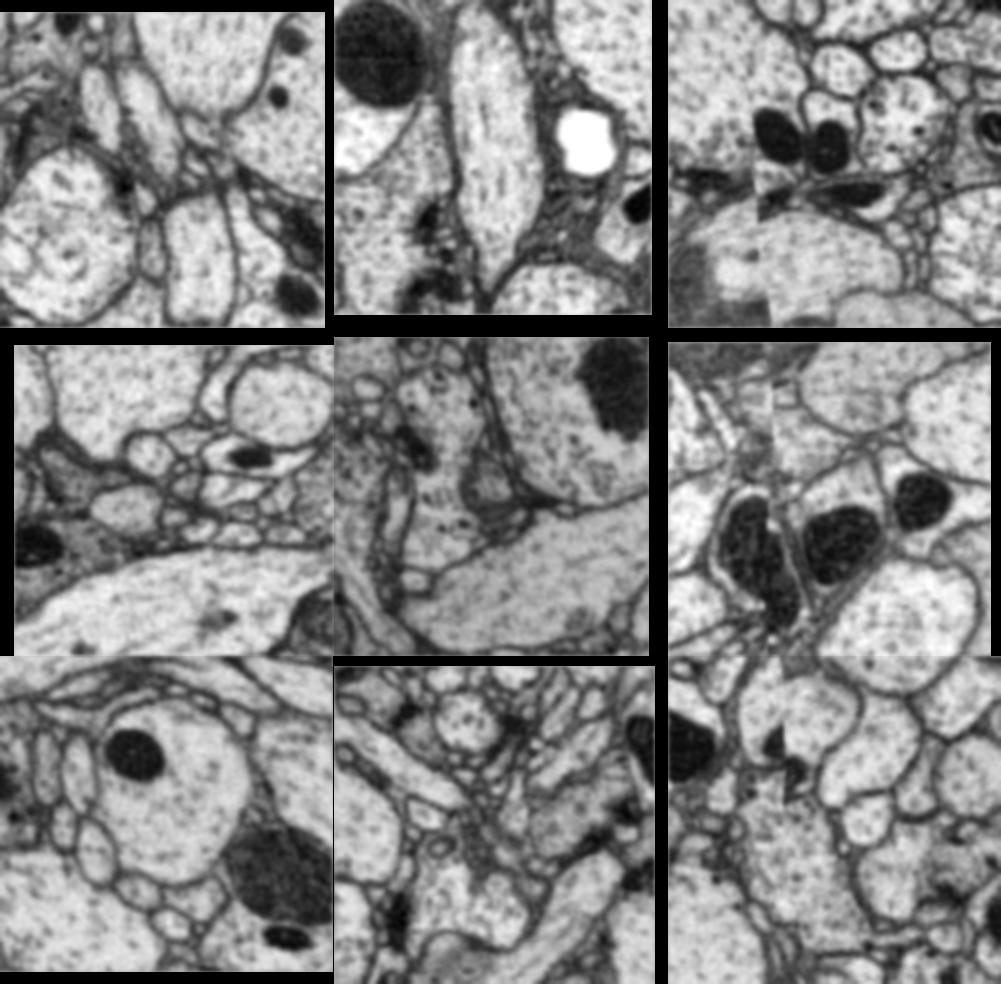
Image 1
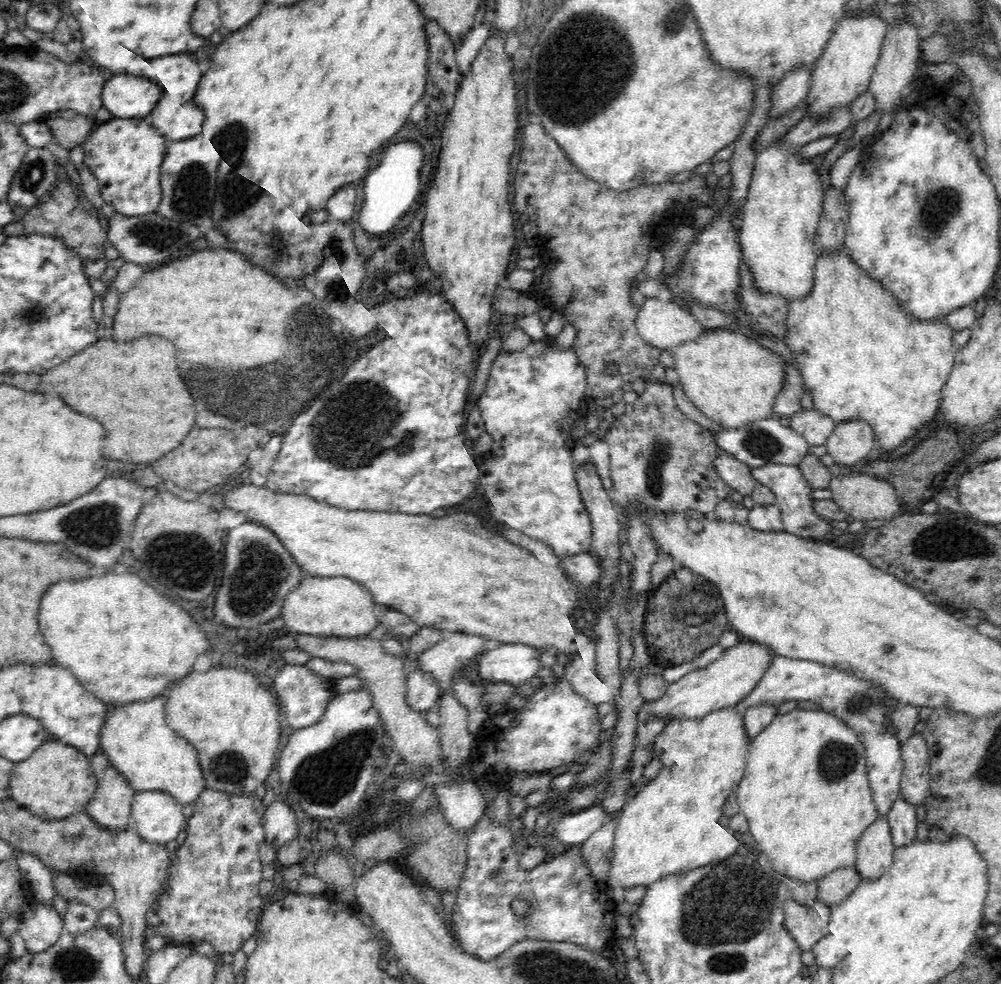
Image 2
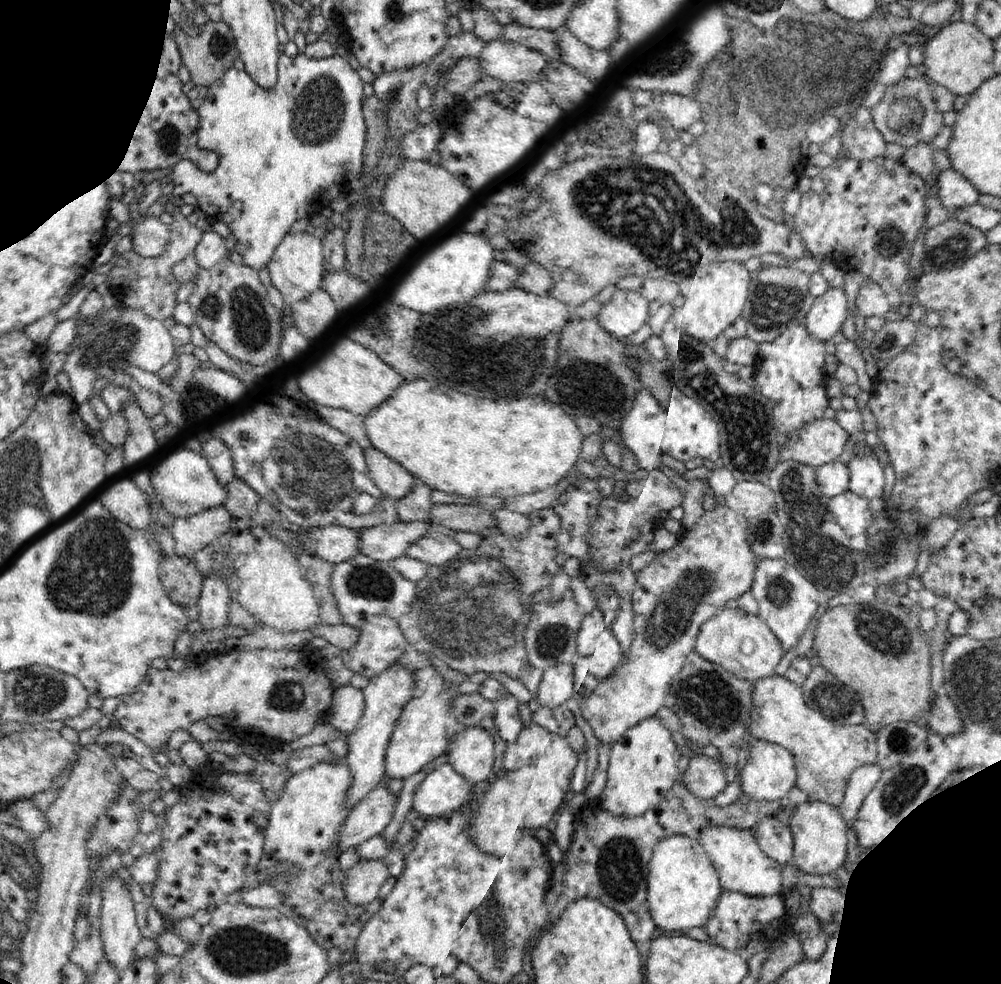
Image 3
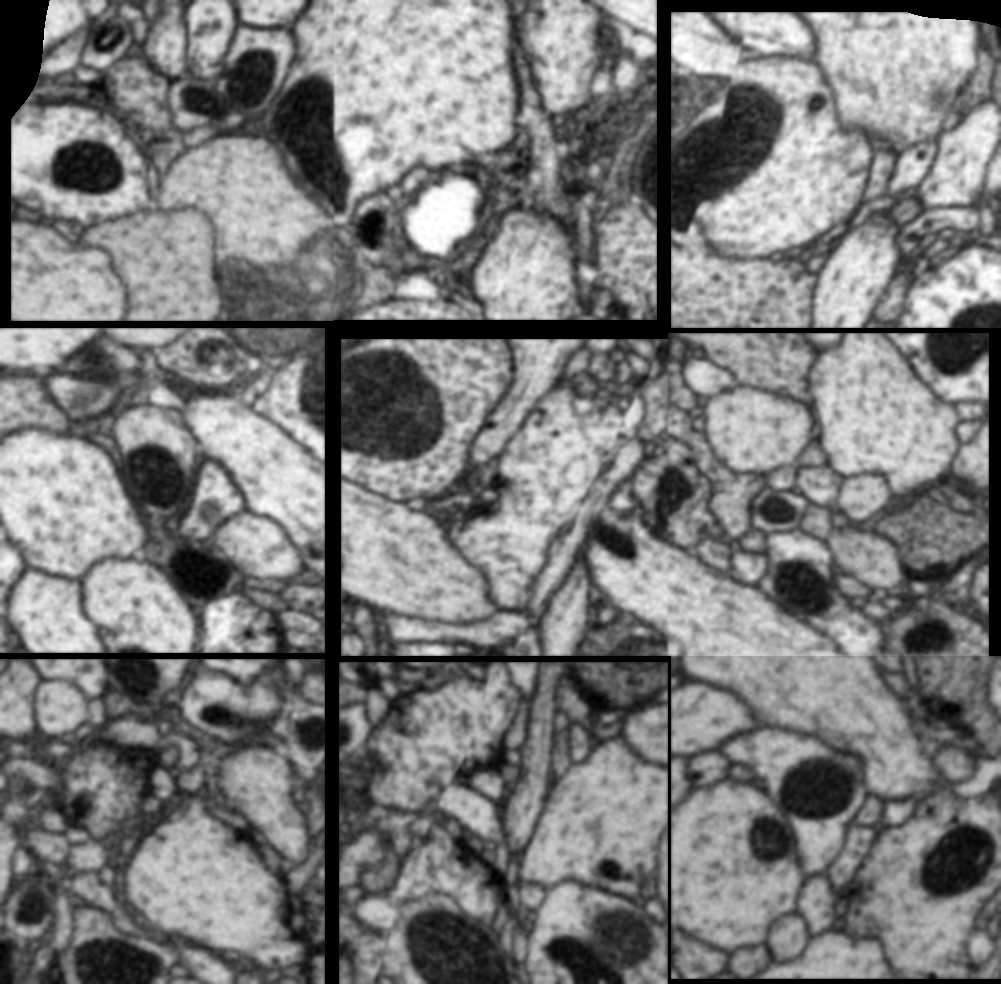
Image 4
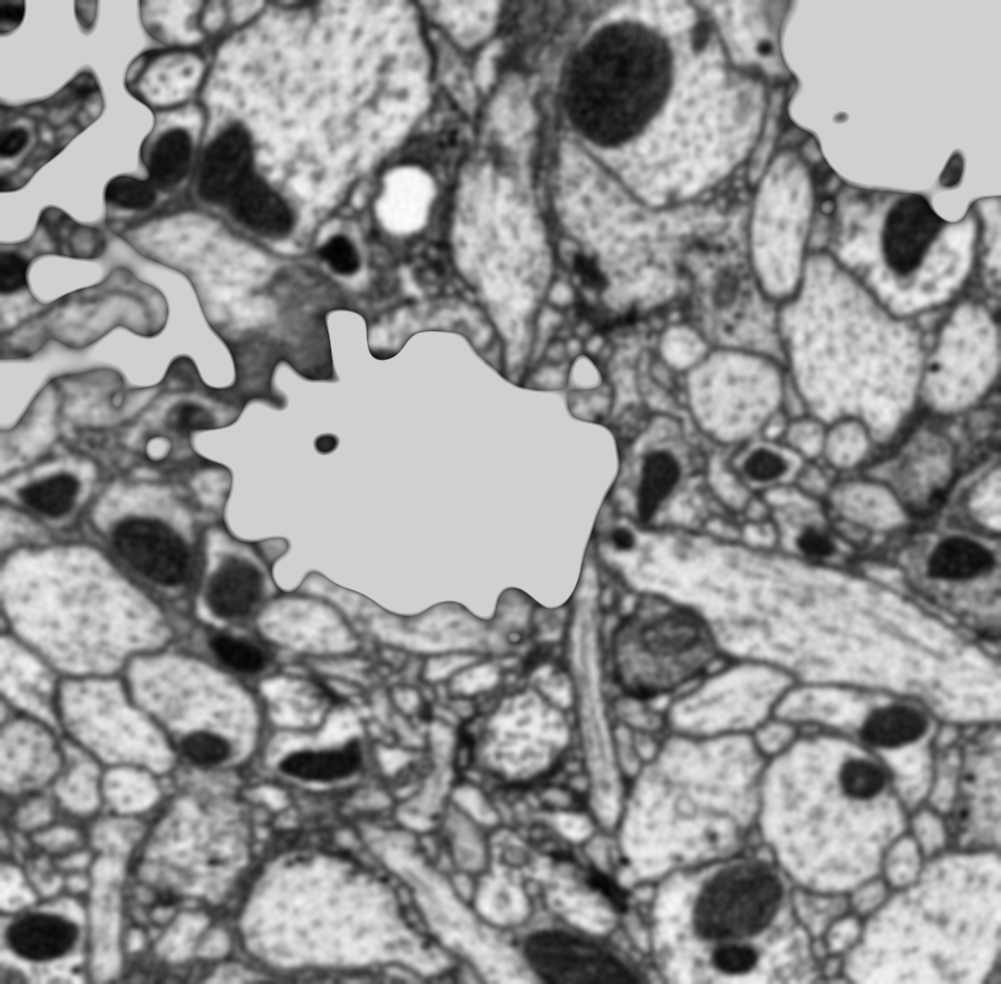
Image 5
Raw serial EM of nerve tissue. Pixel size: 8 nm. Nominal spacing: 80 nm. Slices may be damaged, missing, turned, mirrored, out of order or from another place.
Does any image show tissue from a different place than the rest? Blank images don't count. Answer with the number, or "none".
3

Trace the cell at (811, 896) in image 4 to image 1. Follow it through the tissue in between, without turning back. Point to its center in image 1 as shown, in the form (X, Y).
(63, 826)

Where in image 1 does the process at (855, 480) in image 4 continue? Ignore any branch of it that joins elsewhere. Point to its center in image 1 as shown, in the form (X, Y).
(145, 455)

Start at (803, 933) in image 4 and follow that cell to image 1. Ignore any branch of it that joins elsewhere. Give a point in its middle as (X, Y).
(95, 856)

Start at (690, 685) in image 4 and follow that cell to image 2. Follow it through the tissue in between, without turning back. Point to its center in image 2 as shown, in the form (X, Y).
(733, 678)

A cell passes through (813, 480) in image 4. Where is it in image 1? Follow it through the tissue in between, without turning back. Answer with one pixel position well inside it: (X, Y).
(186, 440)

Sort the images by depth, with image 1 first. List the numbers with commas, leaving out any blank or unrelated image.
1, 2, 5, 4

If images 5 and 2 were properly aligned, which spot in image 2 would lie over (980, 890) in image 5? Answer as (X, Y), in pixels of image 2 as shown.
(953, 871)

